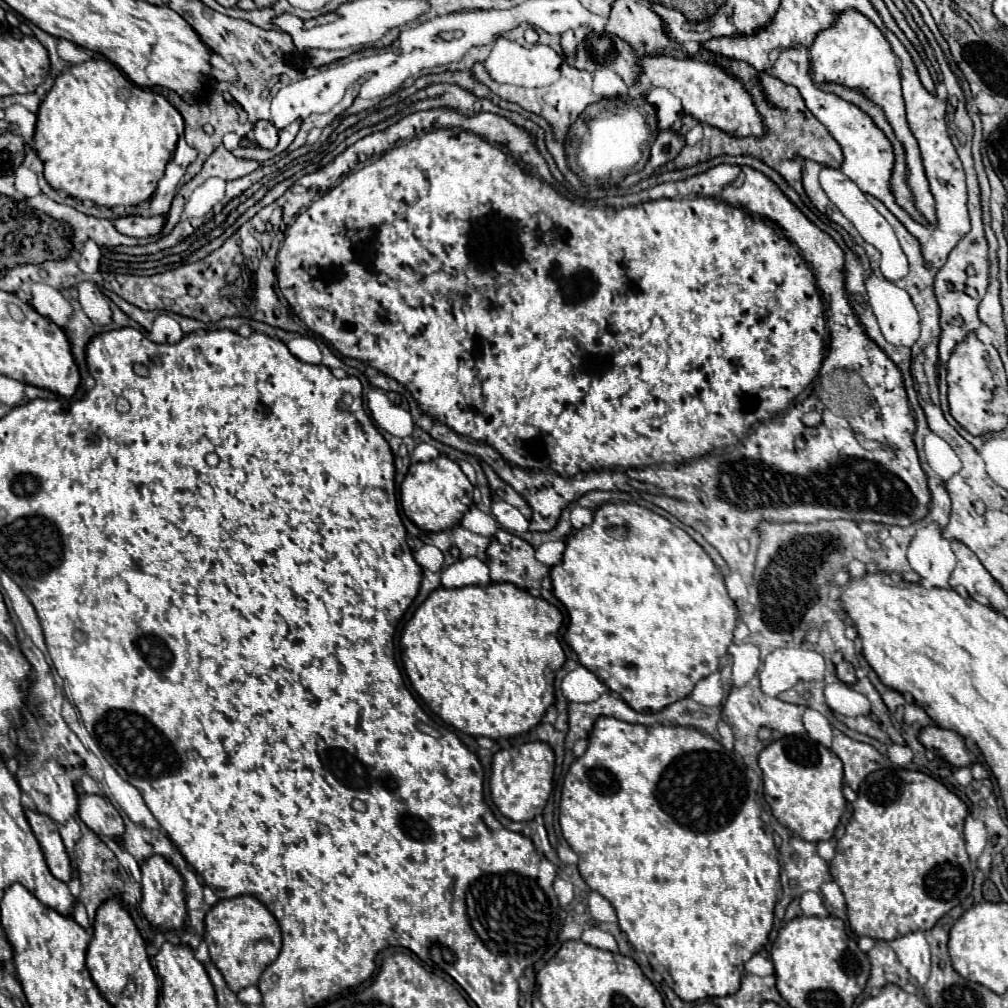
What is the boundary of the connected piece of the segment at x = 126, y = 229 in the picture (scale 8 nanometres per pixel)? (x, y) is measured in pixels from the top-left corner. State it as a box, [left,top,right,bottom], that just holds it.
[113,217,165,237]

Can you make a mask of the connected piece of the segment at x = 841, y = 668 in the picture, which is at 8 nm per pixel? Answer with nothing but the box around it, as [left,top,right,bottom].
[837,661,857,685]

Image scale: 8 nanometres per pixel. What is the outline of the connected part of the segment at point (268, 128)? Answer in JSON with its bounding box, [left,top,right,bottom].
[253,121,279,149]

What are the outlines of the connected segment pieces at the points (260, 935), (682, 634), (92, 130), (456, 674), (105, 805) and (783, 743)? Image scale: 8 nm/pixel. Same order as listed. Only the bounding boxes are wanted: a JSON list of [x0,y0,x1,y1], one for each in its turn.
[[205,895,281,991],[551,503,737,711],[35,59,183,207],[401,583,565,741],[79,793,125,839],[759,735,847,843]]

